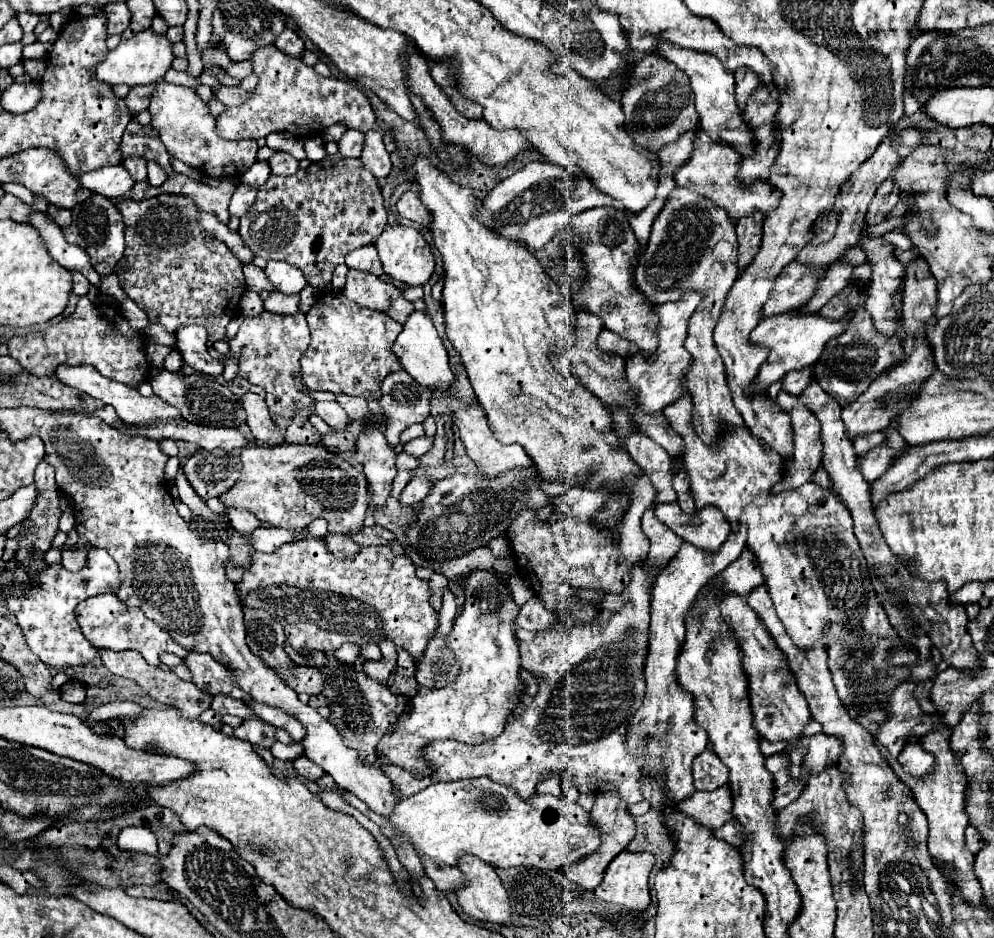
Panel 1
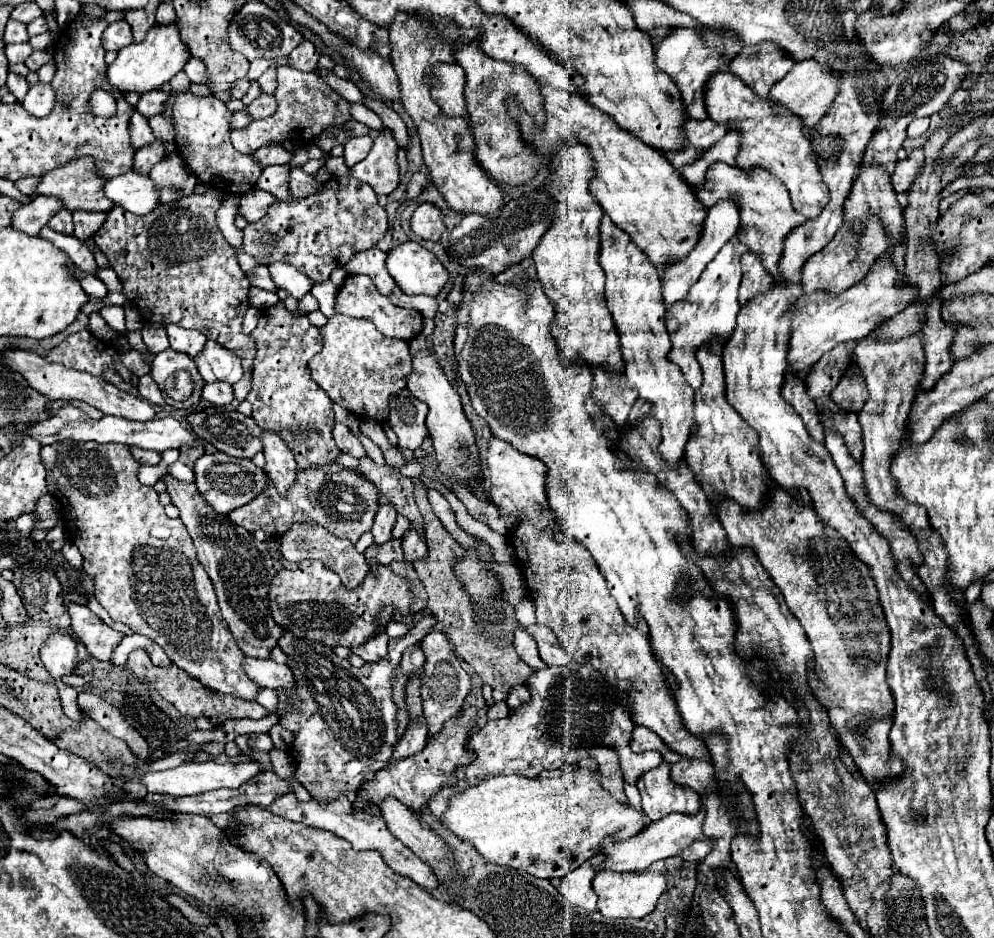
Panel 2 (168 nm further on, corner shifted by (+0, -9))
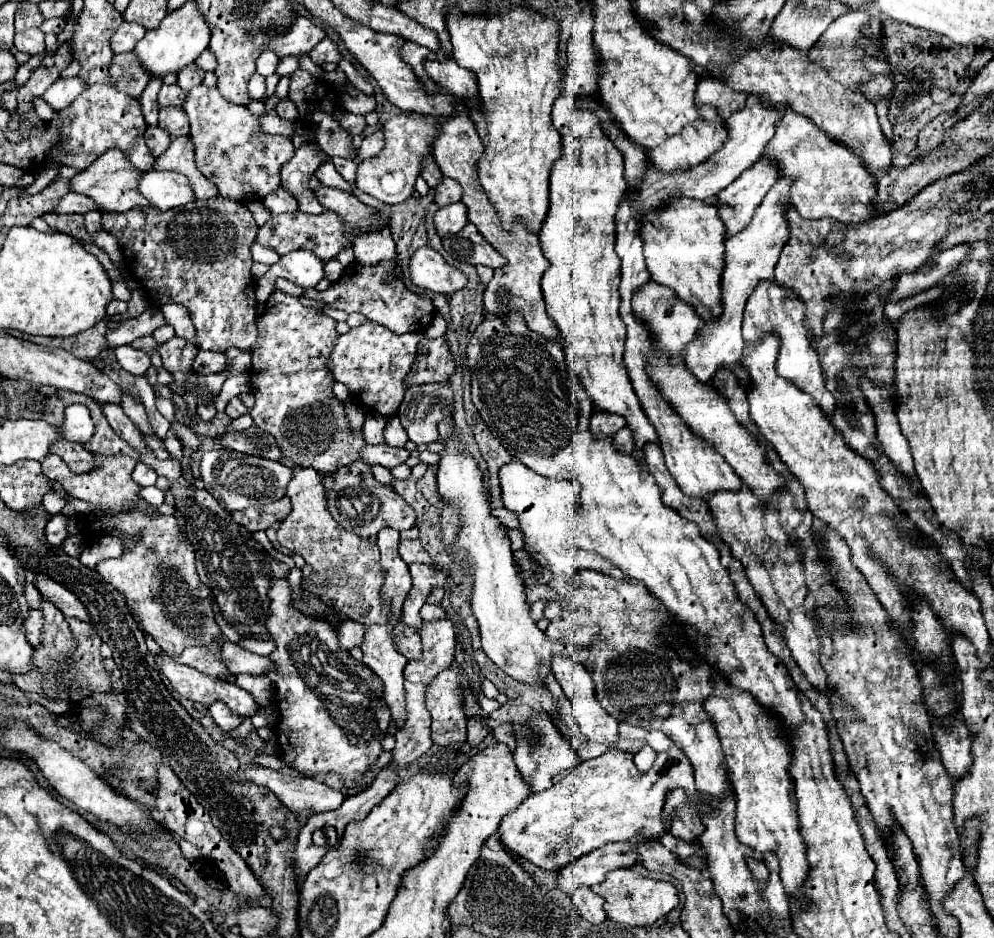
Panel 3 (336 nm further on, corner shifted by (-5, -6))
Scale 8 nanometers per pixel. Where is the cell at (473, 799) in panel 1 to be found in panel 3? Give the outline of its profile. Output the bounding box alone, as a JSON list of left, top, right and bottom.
[498,730,722,872]

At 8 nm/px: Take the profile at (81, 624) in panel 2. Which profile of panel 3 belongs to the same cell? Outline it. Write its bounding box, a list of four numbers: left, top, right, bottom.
[34,574,90,622]

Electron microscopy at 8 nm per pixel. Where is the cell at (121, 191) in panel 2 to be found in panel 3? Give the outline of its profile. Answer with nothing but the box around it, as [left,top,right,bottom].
[138,172,194,210]

